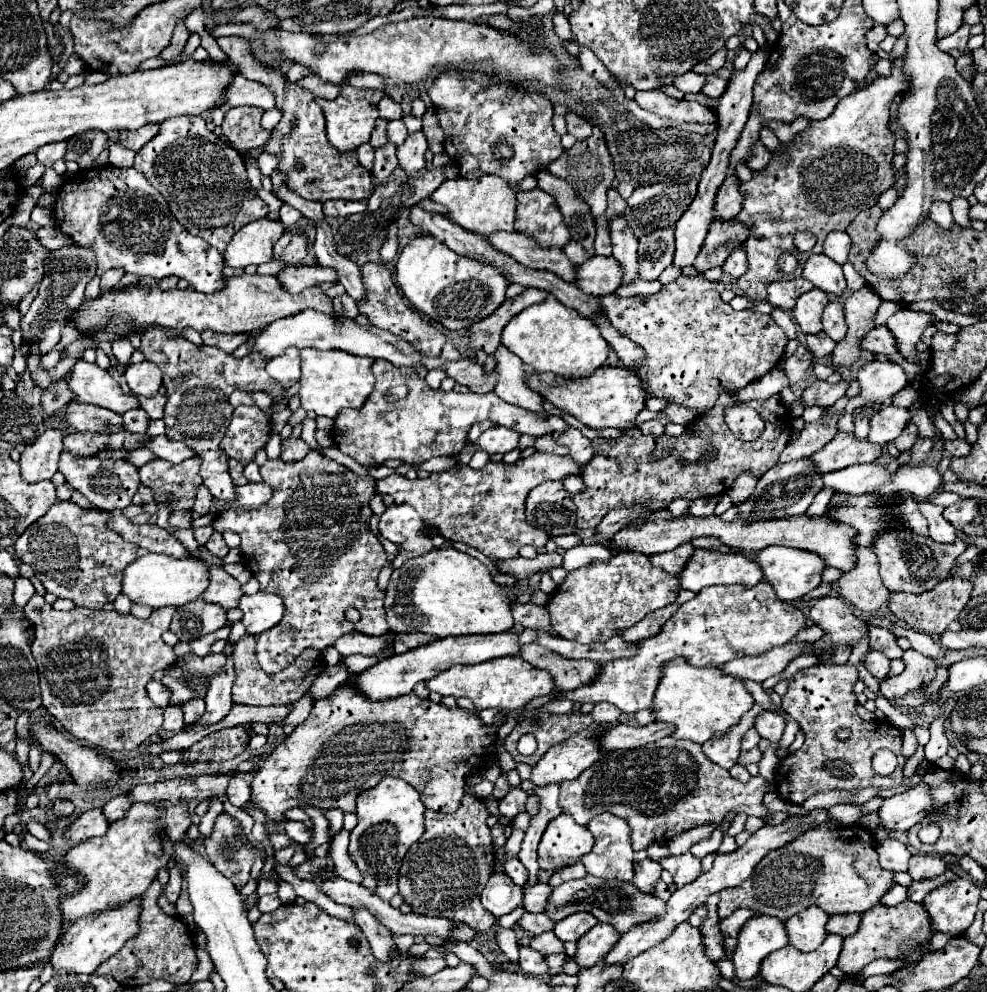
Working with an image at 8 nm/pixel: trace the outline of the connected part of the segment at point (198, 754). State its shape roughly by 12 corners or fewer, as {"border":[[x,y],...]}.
{"border":[[249,726],[209,734],[185,750],[191,762],[223,762],[251,740]]}

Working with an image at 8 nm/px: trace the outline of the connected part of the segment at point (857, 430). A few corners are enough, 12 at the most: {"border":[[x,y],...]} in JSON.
{"border":[[852,413],[855,436],[867,437],[870,419],[864,413]]}

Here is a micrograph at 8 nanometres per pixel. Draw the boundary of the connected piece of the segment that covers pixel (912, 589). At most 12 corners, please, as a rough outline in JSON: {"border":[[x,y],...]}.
{"border":[[905,528],[875,540],[889,592],[921,594],[949,576],[963,534],[939,544]]}

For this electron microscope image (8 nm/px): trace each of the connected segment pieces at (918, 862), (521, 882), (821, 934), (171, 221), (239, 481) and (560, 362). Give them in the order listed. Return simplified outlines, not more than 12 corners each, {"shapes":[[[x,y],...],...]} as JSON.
{"shapes":[[[915,854],[909,860],[909,876],[927,880],[941,876],[947,864],[941,856]],[[517,858],[505,862],[507,874],[517,886],[525,886],[529,872],[525,872]],[[811,906],[789,920],[789,944],[813,952],[829,914]],[[135,168],[79,170],[55,224],[97,276],[223,288],[223,254]],[[237,460],[229,462],[235,486],[243,486],[249,480],[243,476],[245,464]],[[551,294],[501,338],[537,372],[591,376],[609,356],[599,328]]]}

